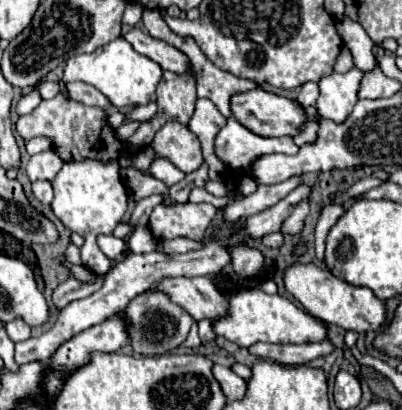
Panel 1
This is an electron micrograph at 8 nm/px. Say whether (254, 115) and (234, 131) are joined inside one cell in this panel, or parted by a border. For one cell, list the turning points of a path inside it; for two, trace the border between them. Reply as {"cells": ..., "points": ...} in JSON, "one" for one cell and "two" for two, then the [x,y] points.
{"cells":"two","points":[[232,116],[244,128],[258,136],[263,136],[264,138],[293,137]]}

